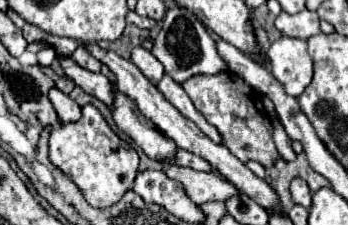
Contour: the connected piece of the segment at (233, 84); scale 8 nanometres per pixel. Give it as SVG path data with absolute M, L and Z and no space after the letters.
M220 71L218 75L194 75L180 85L192 99L194 107L206 117L206 121L218 129L222 135L222 145L226 145L242 163L258 161L266 169L274 167L278 151L272 141L272 121L262 105L260 93L228 71Z

